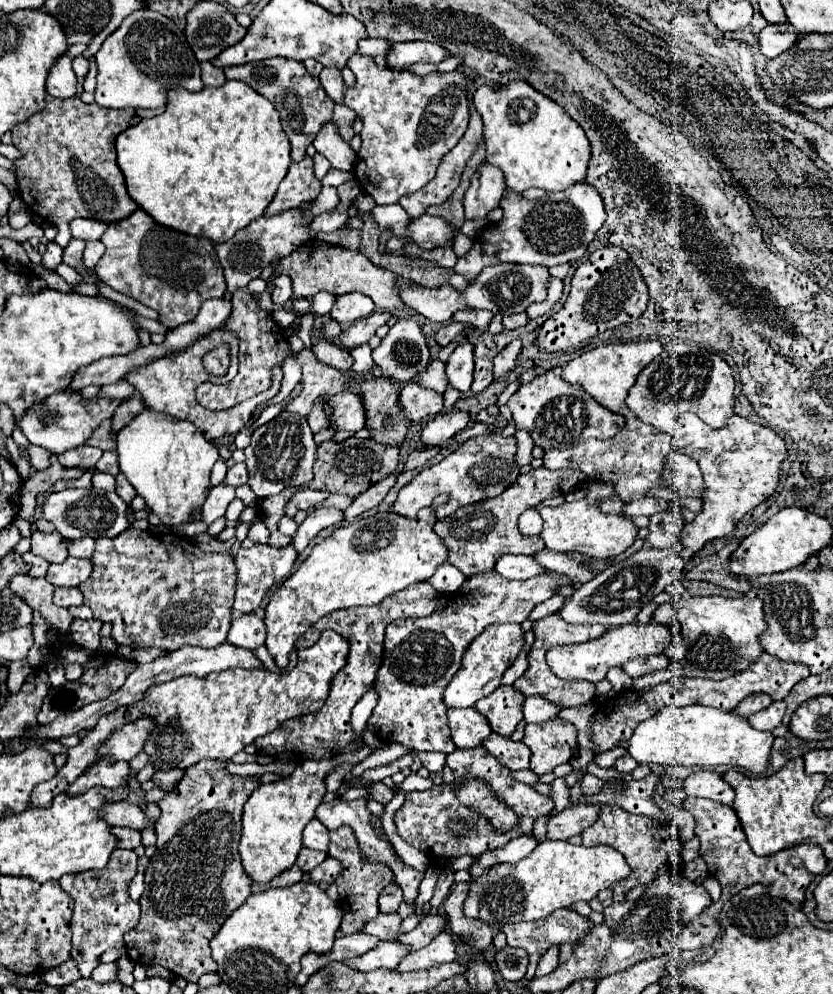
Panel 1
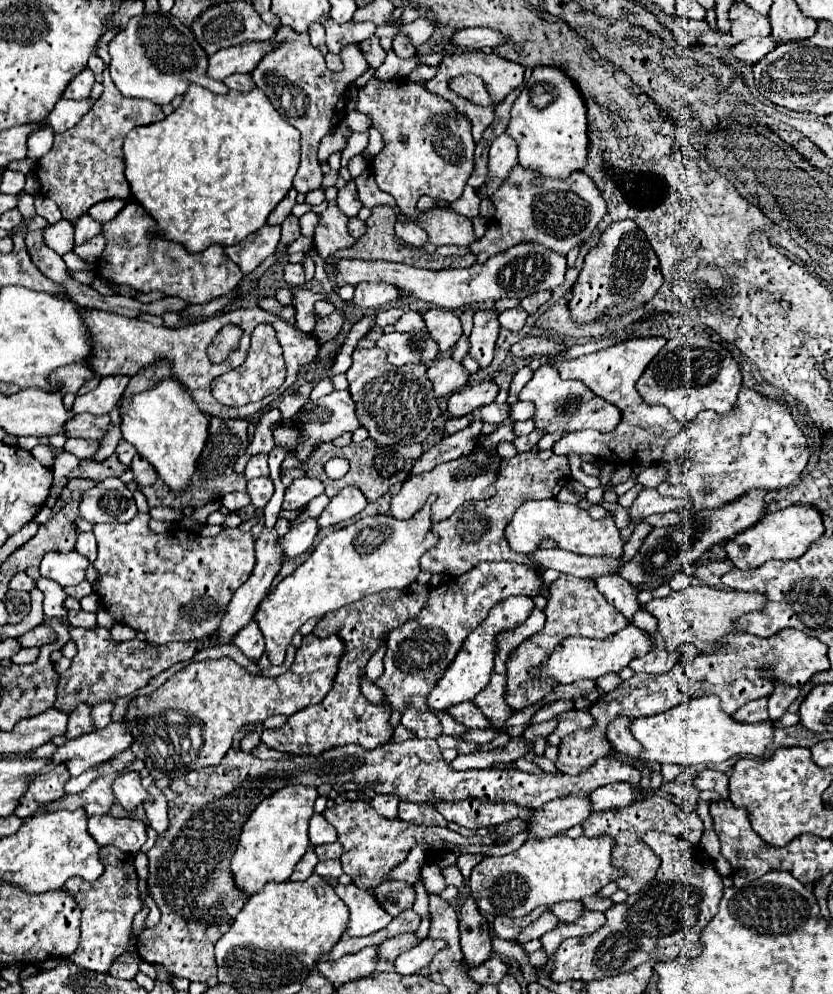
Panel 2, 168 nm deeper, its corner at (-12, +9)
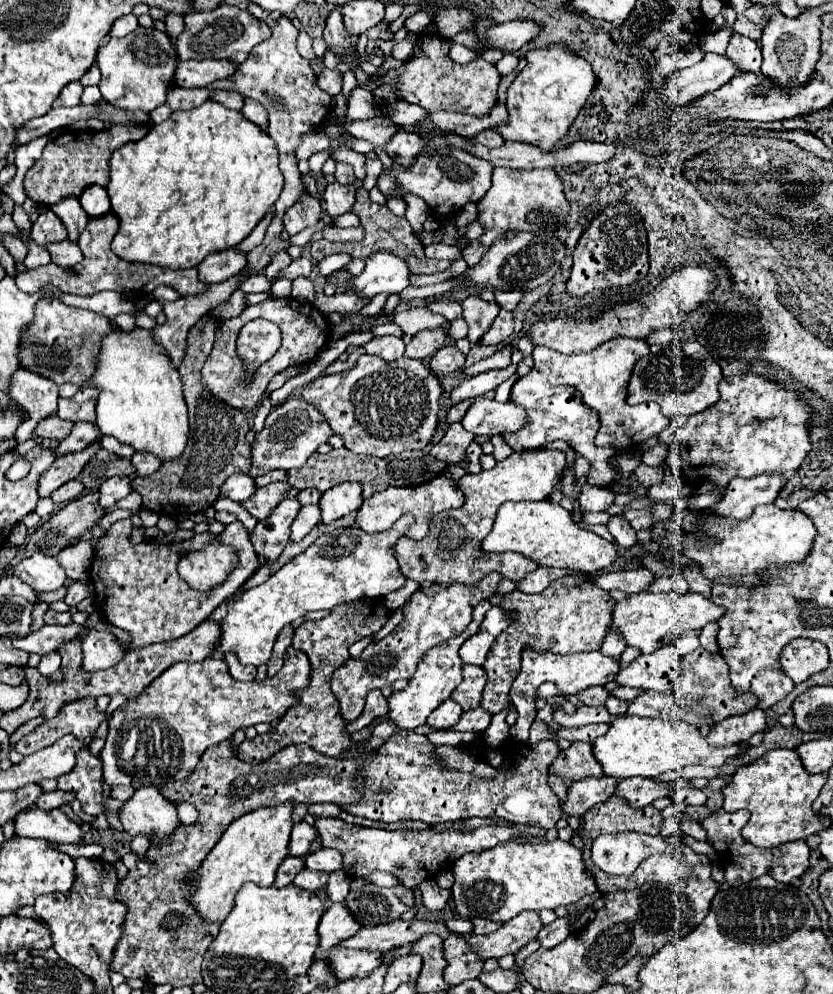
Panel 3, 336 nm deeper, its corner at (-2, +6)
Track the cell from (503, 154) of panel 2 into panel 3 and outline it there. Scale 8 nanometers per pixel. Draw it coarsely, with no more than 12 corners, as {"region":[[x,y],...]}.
{"region":[[485,129],[475,135],[475,141],[489,147],[505,143],[497,131]]}

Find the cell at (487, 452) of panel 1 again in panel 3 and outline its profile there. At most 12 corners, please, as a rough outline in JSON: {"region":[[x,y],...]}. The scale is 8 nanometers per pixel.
{"region":[[449,473],[417,487],[389,487],[363,501],[357,527],[387,531],[415,515],[407,537],[465,503]]}

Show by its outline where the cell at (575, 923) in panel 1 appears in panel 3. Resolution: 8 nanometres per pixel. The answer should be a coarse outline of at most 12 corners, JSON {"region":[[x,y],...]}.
{"region":[[475,917],[475,935],[489,935],[501,923]]}

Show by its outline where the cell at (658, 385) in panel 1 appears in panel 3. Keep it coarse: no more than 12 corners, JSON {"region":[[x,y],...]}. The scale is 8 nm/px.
{"region":[[689,341],[651,345],[627,403],[667,419],[719,401],[721,367]]}

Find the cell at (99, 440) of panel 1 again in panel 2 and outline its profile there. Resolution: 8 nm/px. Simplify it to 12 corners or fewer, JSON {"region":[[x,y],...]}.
{"region":[[79,414],[67,422],[67,438],[101,440],[109,416]]}

